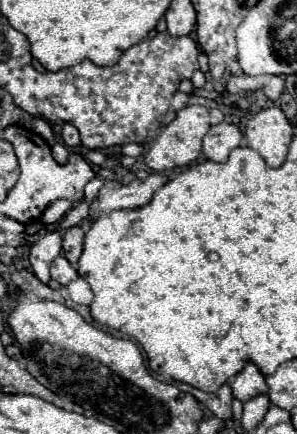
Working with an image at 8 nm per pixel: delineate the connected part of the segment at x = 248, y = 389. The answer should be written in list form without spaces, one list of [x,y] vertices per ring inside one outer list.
[[[247,364],[247,366],[231,380],[231,392],[233,392],[233,398],[237,398],[239,402],[247,402],[249,398],[253,398],[253,396],[257,396],[257,394],[267,394],[265,378],[263,378],[261,372],[257,370],[257,366]]]

